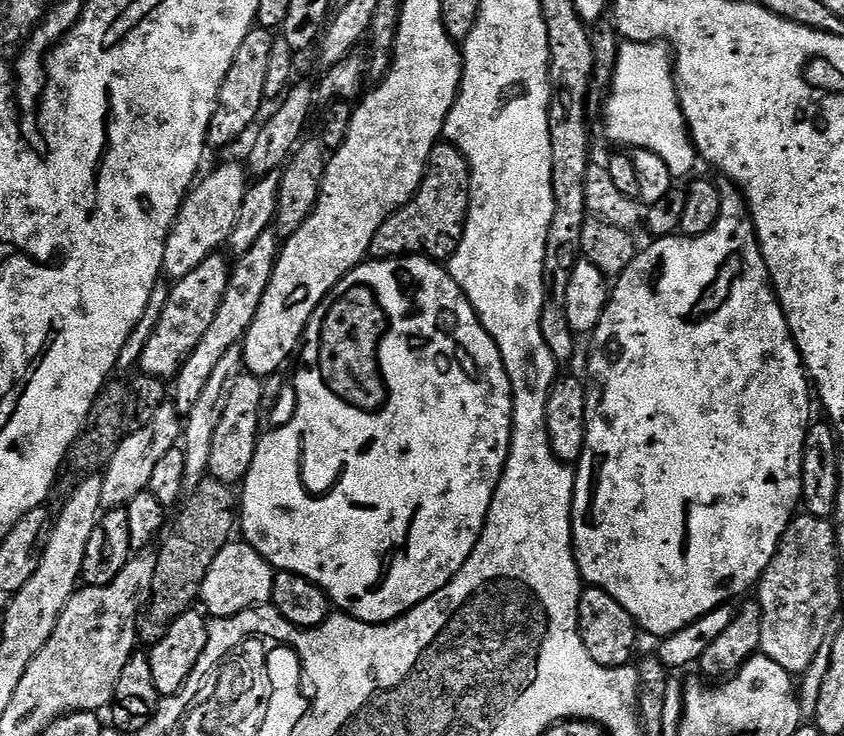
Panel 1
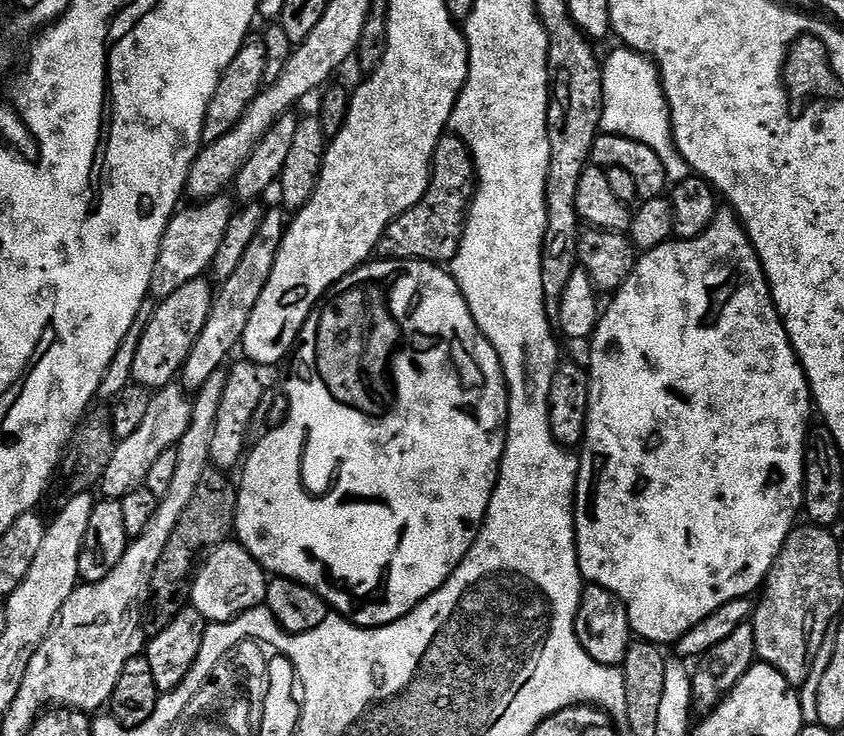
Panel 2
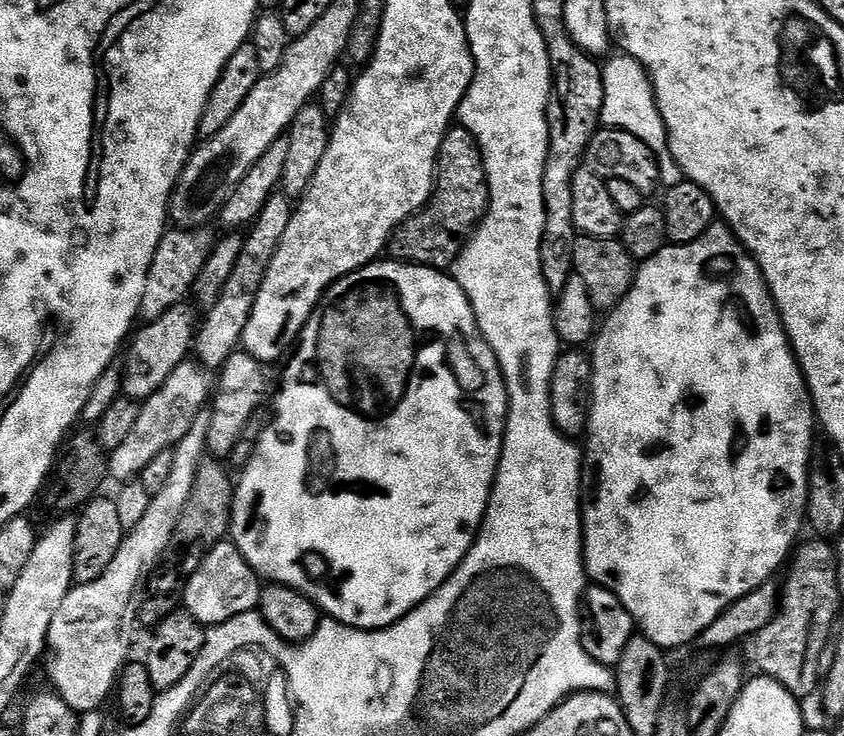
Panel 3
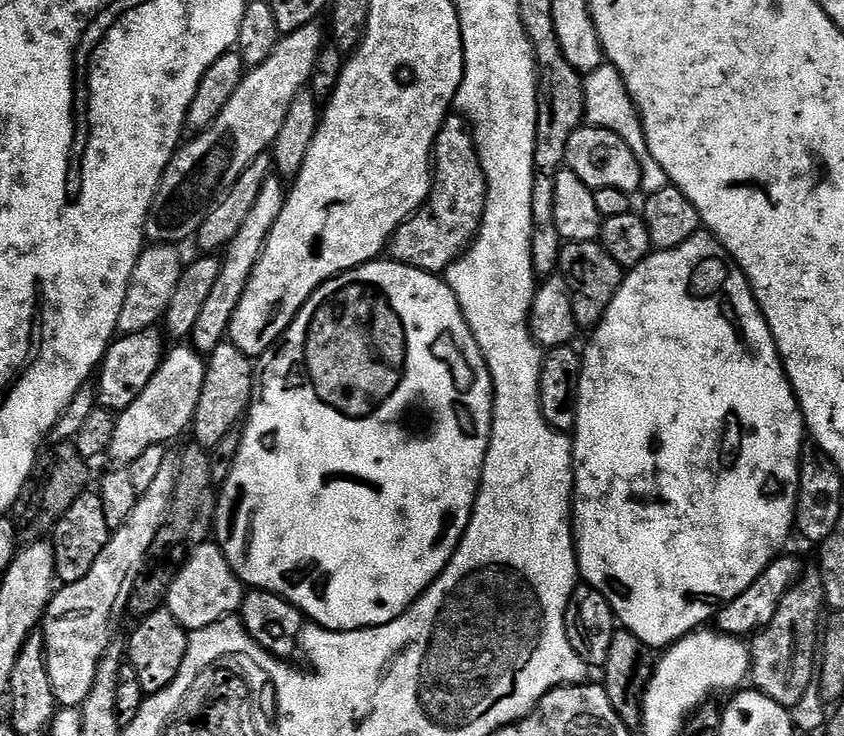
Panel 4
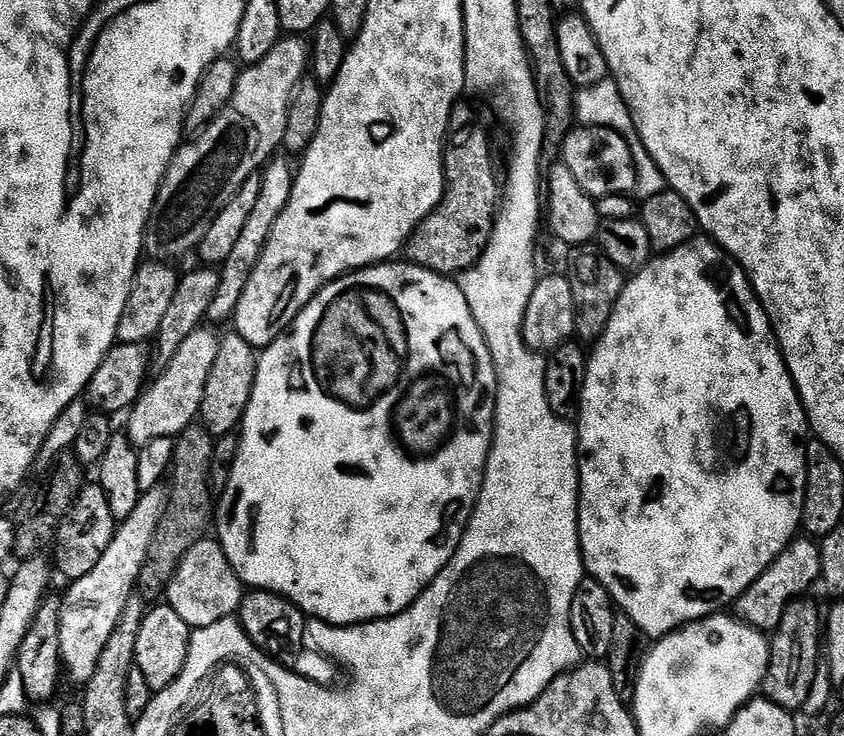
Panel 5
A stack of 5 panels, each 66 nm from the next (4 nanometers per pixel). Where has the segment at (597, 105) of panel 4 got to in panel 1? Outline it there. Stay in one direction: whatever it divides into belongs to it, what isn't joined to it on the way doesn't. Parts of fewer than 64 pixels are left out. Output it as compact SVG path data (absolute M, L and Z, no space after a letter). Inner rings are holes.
M624 42L620 45L620 53L616 59L616 69L612 71L610 85L612 93L608 96L608 117L604 120L604 132L616 144L625 144L625 149L650 150L650 154L658 154L666 166L670 166L670 174L674 178L691 177L698 165L698 153L692 144L692 135L688 132L688 123L684 120L678 81L674 71L674 60L669 49L663 43L633 44Z

